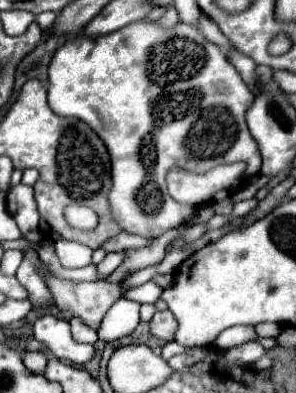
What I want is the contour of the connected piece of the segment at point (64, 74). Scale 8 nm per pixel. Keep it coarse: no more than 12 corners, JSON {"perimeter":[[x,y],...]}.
{"perimeter":[[182,21],[78,35],[48,105],[108,145],[126,233],[228,197],[252,91]]}

